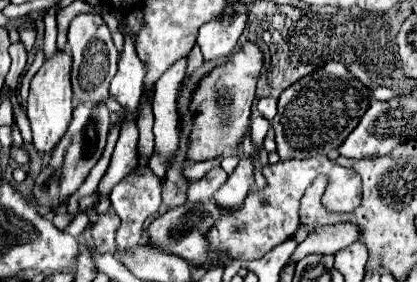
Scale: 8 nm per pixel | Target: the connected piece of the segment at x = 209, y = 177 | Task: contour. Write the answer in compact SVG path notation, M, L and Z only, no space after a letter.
M214 166L200 180L194 180L194 182L188 184L188 192L186 192L188 204L212 200L214 192L224 184L224 180L226 180L226 172L220 166Z

